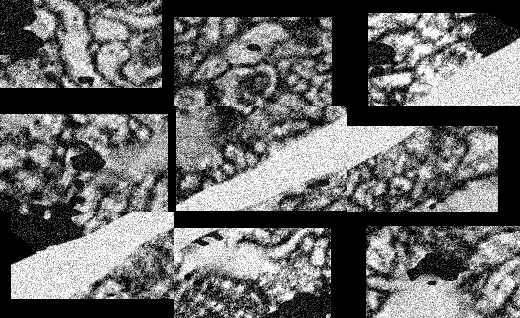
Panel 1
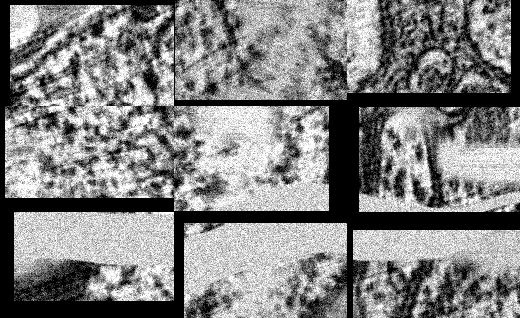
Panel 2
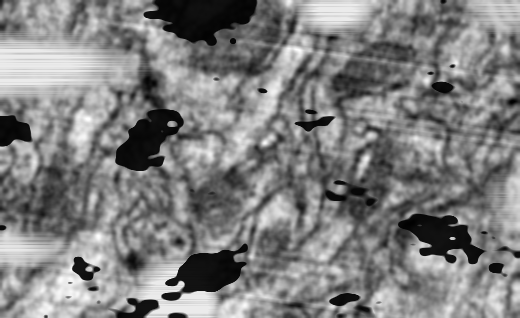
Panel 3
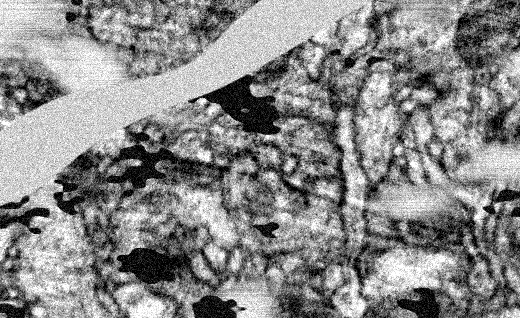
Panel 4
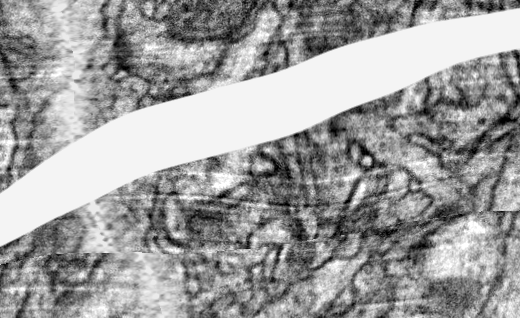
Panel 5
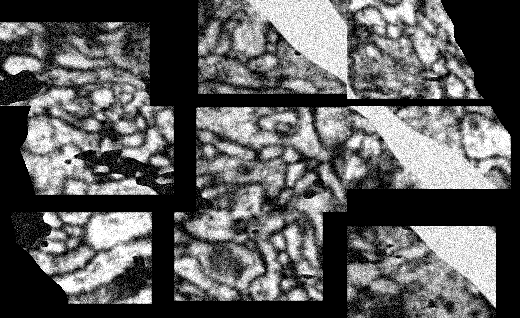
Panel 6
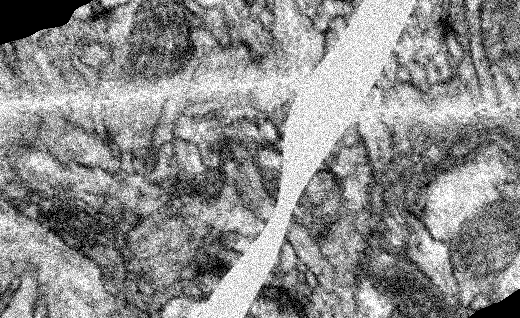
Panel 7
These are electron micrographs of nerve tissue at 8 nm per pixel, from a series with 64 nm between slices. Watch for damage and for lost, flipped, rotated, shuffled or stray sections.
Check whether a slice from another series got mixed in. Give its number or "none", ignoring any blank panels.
2

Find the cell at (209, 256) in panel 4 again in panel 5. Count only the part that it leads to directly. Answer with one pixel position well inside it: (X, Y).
(176, 220)

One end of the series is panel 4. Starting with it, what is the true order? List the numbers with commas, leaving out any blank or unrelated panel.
4, 7, 6, 1, 5, 3

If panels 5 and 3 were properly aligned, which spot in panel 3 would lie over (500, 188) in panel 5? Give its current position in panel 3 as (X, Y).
(511, 180)

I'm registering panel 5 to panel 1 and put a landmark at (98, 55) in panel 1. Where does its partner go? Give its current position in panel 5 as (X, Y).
(407, 180)

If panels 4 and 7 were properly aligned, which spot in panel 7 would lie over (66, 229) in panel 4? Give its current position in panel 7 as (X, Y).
(78, 276)

